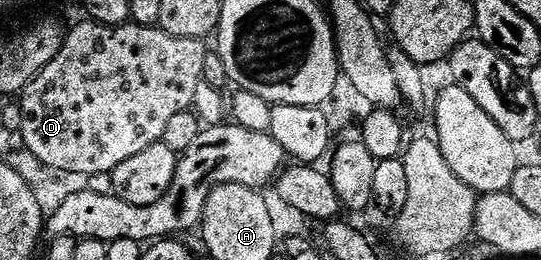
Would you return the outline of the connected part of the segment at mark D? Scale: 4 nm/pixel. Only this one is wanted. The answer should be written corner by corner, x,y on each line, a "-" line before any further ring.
85,18
82,24
66,31
59,54
20,93
23,122
19,139
25,143
24,151
35,154
54,173
108,177
127,158
162,143
170,119
193,108
195,92
203,81
206,51
205,40
172,36
159,26
130,22
109,28

